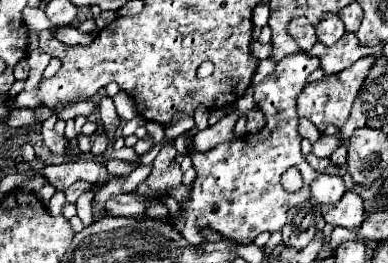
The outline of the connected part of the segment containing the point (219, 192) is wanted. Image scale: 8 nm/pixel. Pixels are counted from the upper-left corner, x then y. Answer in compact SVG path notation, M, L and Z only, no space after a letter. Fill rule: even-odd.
M303 49L283 57L273 73L269 73L261 83L253 85L255 105L265 115L265 127L259 133L245 135L243 139L221 143L219 147L209 149L205 155L191 151L197 179L191 185L193 193L189 203L183 207L183 219L173 221L189 243L203 243L205 237L199 233L199 229L209 227L227 239L247 245L263 231L281 231L287 221L287 211L291 207L309 203L309 183L317 177L317 171L307 163L299 147L301 135L297 131L299 117L295 113L295 101L307 85L307 77L315 69L319 69L317 57L309 57ZM291 165L299 167L303 175L303 187L297 193L289 193L281 185L281 175Z

